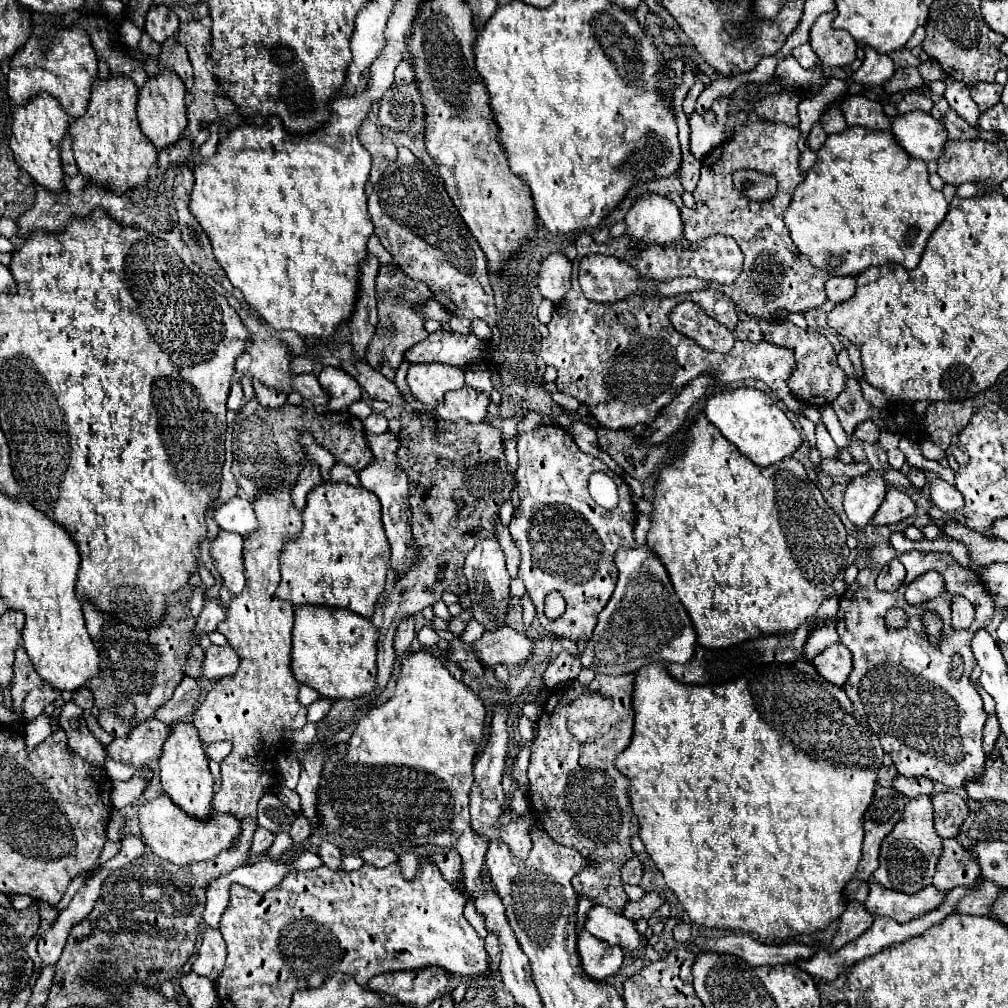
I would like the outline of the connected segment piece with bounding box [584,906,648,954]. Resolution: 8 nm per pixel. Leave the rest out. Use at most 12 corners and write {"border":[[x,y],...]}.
{"border":[[594,906],[584,928],[610,946],[638,954],[648,940],[632,920]]}

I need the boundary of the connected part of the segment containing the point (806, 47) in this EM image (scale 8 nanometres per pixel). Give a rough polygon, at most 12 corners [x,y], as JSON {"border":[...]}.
{"border":[[802,44],[794,50],[794,58],[802,68],[816,64],[816,54],[810,44]]}

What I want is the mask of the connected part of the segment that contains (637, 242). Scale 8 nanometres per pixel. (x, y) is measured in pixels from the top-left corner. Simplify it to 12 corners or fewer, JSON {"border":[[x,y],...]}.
{"border":[[642,196],[626,214],[632,252],[684,240],[680,210]]}

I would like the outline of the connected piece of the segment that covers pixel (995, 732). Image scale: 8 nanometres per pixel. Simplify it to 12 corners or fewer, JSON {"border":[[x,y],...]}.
{"border":[[996,714],[988,716],[984,726],[984,752],[994,750],[1000,736]]}

